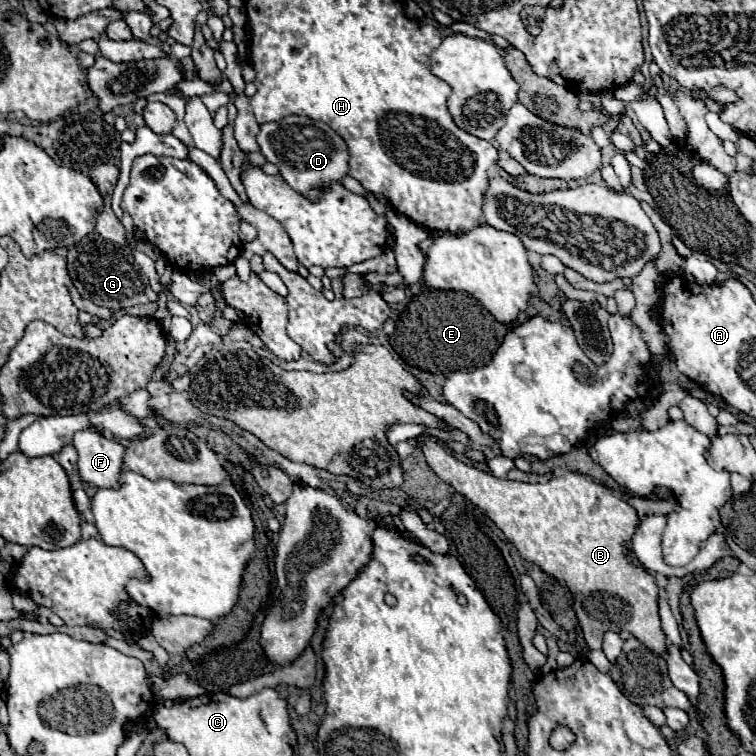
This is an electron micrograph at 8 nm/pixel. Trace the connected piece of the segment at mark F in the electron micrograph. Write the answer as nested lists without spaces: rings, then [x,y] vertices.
[[[75,432],[73,446],[79,452],[77,470],[83,482],[95,488],[119,488],[125,446],[97,432]]]

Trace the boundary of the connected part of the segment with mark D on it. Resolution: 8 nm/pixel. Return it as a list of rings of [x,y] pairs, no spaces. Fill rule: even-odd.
[[[291,114],[279,122],[265,122],[255,140],[265,160],[275,164],[283,180],[307,200],[319,202],[321,192],[333,182],[343,182],[349,172],[349,150],[345,140],[321,120]]]

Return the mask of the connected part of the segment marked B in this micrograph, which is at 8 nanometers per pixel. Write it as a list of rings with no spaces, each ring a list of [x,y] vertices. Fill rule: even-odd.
[[[433,438],[423,440],[423,454],[427,464],[435,470],[435,474],[449,482],[467,500],[471,500],[471,504],[481,508],[515,544],[515,548],[525,560],[537,564],[541,570],[549,572],[557,580],[567,582],[569,590],[575,596],[575,612],[585,642],[591,650],[601,648],[603,634],[607,630],[627,630],[655,654],[667,654],[667,640],[659,620],[659,586],[655,582],[655,574],[637,564],[635,560],[629,560],[631,538],[639,526],[639,516],[631,504],[617,498],[603,484],[597,484],[579,472],[565,472],[563,476],[555,476],[545,484],[523,484],[513,480],[501,480],[489,472],[481,472],[473,466],[463,464]]]

